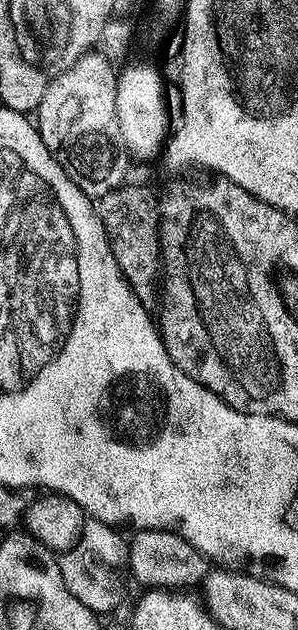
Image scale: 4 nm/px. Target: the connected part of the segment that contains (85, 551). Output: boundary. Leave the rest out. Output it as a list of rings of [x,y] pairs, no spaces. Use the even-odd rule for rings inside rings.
[[[87,519],[83,526],[81,535],[76,545],[67,551],[63,551],[57,562],[59,571],[62,572],[62,582],[69,589],[70,594],[82,601],[92,611],[97,614],[110,611],[120,600],[122,582],[127,571],[127,539],[122,538],[123,534],[119,529],[106,525],[105,522],[96,519]]]

